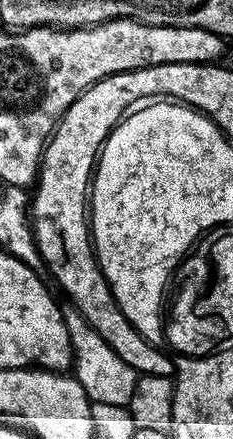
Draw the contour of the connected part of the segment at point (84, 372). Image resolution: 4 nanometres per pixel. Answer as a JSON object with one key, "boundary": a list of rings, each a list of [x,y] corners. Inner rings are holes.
{"boundary":[[[64,302],[60,309],[69,331],[71,349],[73,354],[73,373],[77,381],[81,383],[92,404],[105,405],[104,408],[124,408],[130,404],[133,395],[133,387],[136,386],[139,375],[135,369],[127,363],[91,327],[87,320],[80,315],[75,305]]]}

